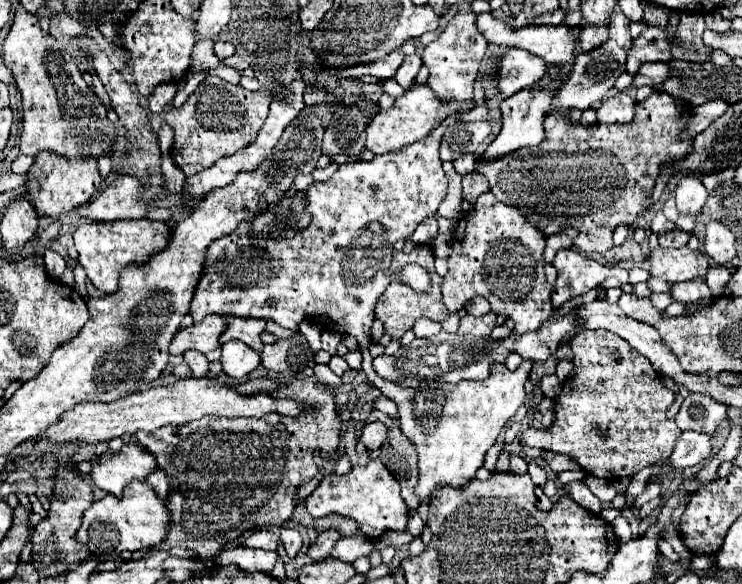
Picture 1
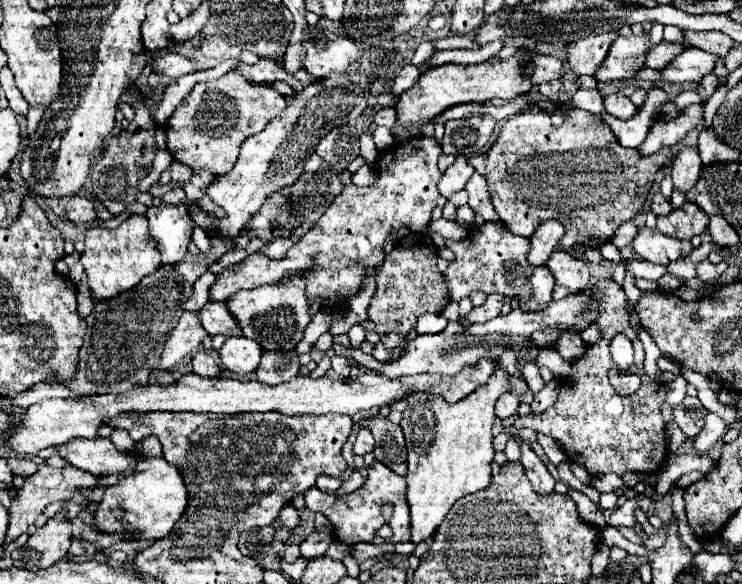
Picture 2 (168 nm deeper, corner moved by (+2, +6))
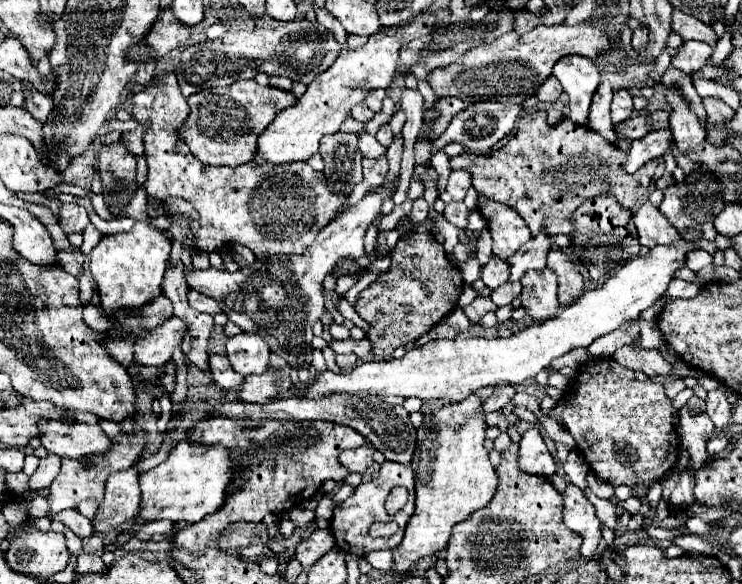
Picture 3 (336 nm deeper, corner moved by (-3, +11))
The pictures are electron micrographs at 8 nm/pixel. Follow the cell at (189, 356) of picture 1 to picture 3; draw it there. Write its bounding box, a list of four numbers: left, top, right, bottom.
[209,354,243,390]

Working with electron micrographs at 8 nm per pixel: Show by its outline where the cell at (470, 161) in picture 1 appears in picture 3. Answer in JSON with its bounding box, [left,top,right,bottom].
[447,170,471,202]

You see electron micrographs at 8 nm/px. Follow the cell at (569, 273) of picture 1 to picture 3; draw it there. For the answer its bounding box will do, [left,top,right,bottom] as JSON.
[547,250,583,306]

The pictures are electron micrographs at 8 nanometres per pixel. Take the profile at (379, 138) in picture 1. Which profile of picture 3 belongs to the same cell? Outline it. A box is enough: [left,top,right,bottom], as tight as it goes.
[429,24,613,104]

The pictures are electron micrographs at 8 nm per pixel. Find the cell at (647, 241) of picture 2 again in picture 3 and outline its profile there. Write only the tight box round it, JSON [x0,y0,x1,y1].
[633,204,681,248]

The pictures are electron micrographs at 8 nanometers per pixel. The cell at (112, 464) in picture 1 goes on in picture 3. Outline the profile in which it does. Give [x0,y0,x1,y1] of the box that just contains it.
[39,420,111,458]

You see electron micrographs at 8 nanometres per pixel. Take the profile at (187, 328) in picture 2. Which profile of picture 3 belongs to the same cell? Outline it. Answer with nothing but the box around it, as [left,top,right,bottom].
[135,318,185,366]

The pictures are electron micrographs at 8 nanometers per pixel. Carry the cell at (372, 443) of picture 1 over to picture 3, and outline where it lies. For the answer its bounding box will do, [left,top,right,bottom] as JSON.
[339,444,373,472]

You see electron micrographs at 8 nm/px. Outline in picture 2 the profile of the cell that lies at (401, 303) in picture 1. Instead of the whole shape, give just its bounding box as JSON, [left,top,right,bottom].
[368,233,450,353]

